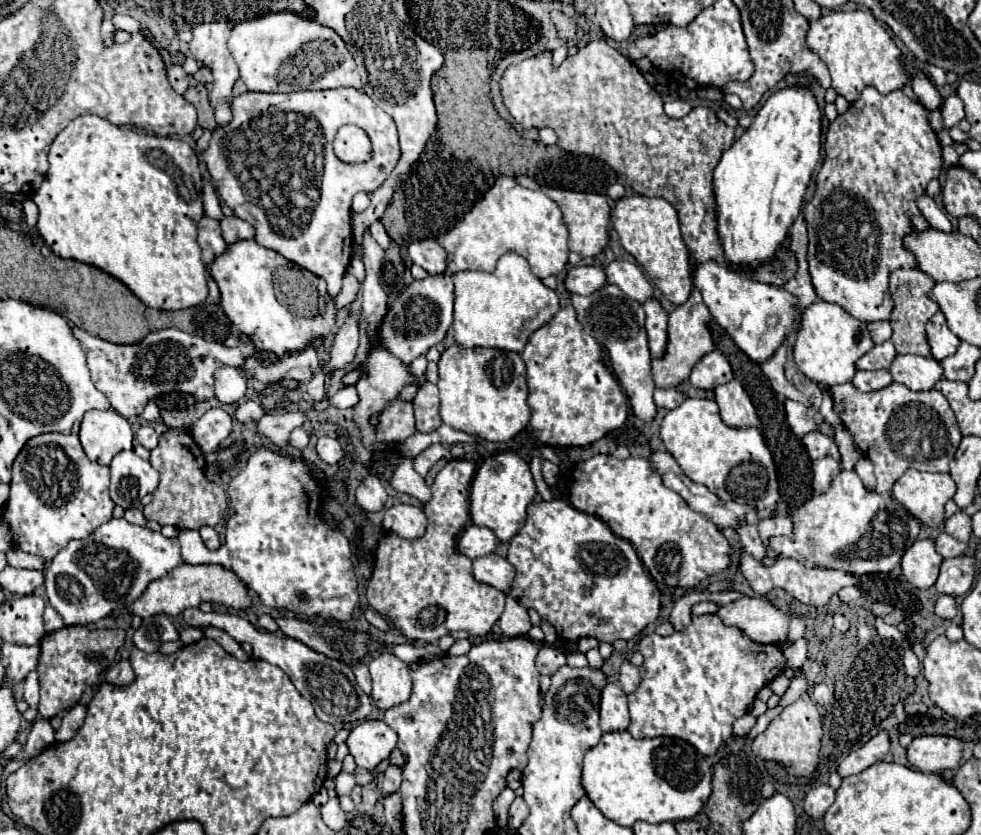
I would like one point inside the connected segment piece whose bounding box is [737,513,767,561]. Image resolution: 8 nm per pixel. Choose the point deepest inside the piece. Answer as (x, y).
(752, 543)

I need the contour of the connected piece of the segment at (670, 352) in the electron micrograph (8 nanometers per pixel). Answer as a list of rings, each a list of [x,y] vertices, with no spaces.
[[[693,289],[691,297],[687,299],[687,303],[679,305],[673,313],[669,313],[669,327],[667,327],[667,345],[665,345],[665,353],[659,359],[651,359],[651,373],[653,373],[653,381],[655,387],[677,387],[681,381],[685,381],[693,369],[693,365],[707,353],[711,353],[715,349],[715,343],[711,339],[711,331],[707,327],[711,315],[707,311],[707,307],[703,305],[701,293],[697,289]]]

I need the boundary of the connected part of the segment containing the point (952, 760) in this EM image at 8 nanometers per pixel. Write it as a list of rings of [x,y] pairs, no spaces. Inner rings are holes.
[[[919,735],[907,747],[907,759],[923,773],[957,769],[961,763],[961,741],[947,735]]]

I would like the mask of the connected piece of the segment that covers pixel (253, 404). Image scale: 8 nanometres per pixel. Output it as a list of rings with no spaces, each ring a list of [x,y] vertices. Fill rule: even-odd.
[[[243,401],[239,403],[239,407],[235,409],[235,419],[239,419],[241,423],[251,423],[257,421],[265,415],[265,409],[257,403],[257,401]]]

